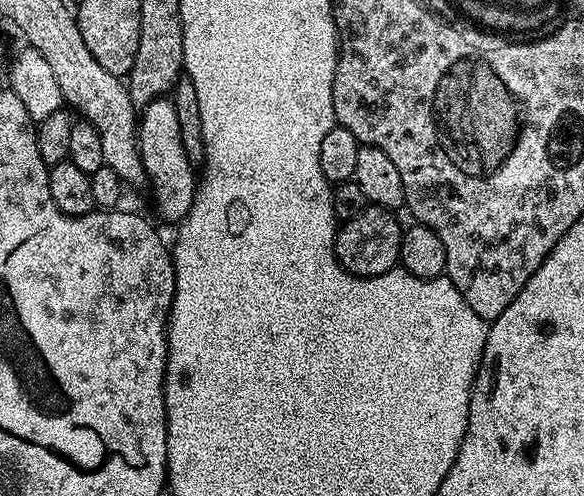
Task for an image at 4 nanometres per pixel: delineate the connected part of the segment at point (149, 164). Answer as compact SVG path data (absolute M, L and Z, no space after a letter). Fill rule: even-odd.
M166 97L153 99L141 108L137 129L138 152L146 170L148 192L154 198L154 207L164 222L177 225L186 218L190 206L194 204L196 167L184 153L184 145L180 141L180 123L176 121L173 102Z

